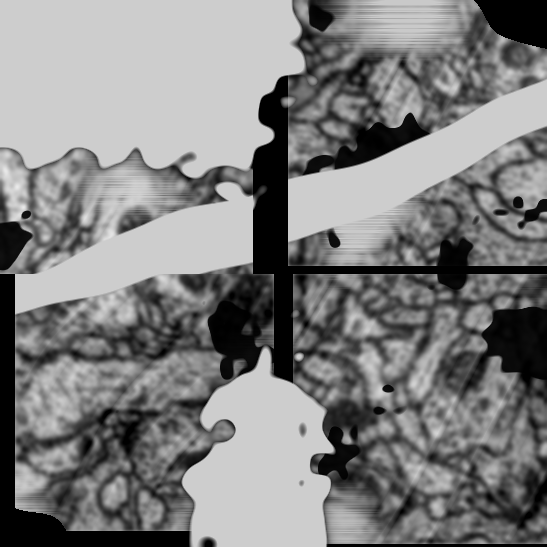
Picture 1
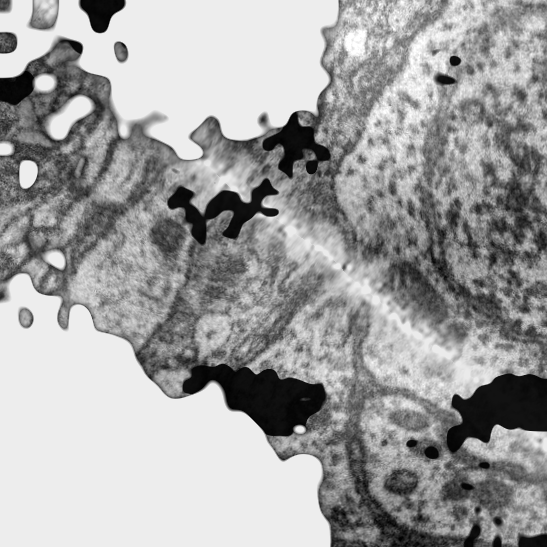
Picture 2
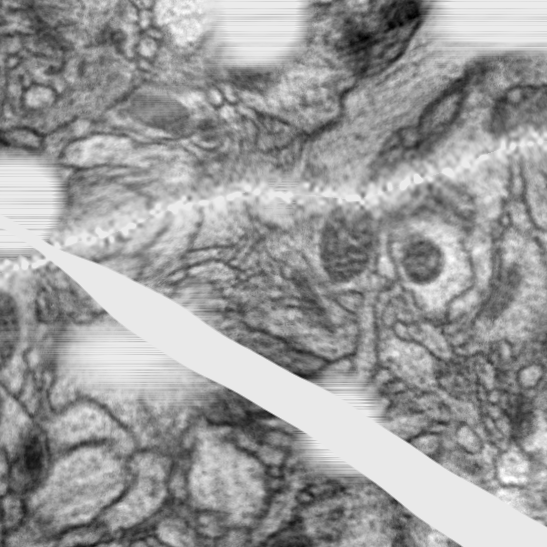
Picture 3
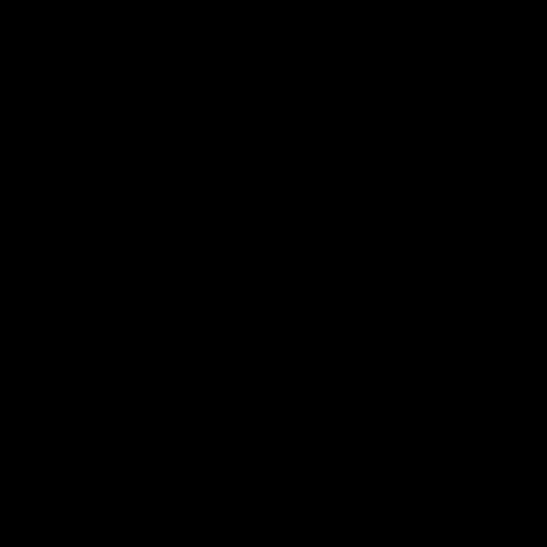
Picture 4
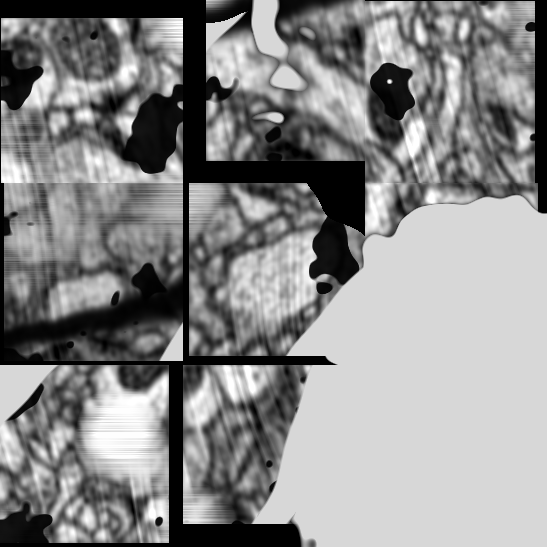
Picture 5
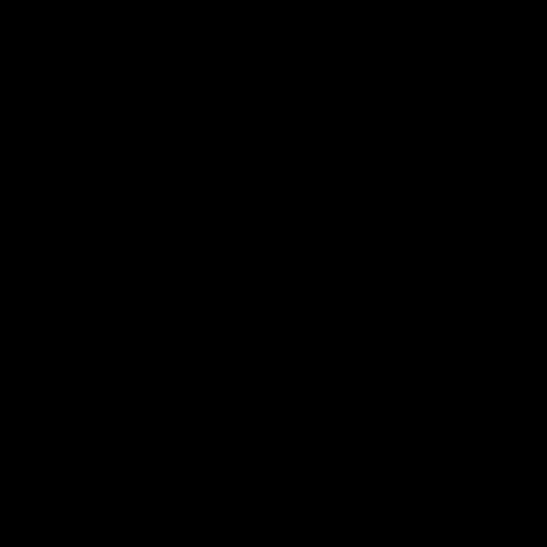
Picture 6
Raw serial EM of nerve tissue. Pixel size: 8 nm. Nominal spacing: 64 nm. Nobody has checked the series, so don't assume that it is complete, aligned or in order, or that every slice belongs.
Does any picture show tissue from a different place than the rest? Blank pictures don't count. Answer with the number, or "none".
2

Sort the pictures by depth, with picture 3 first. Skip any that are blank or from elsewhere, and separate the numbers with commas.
3, 1, 5

